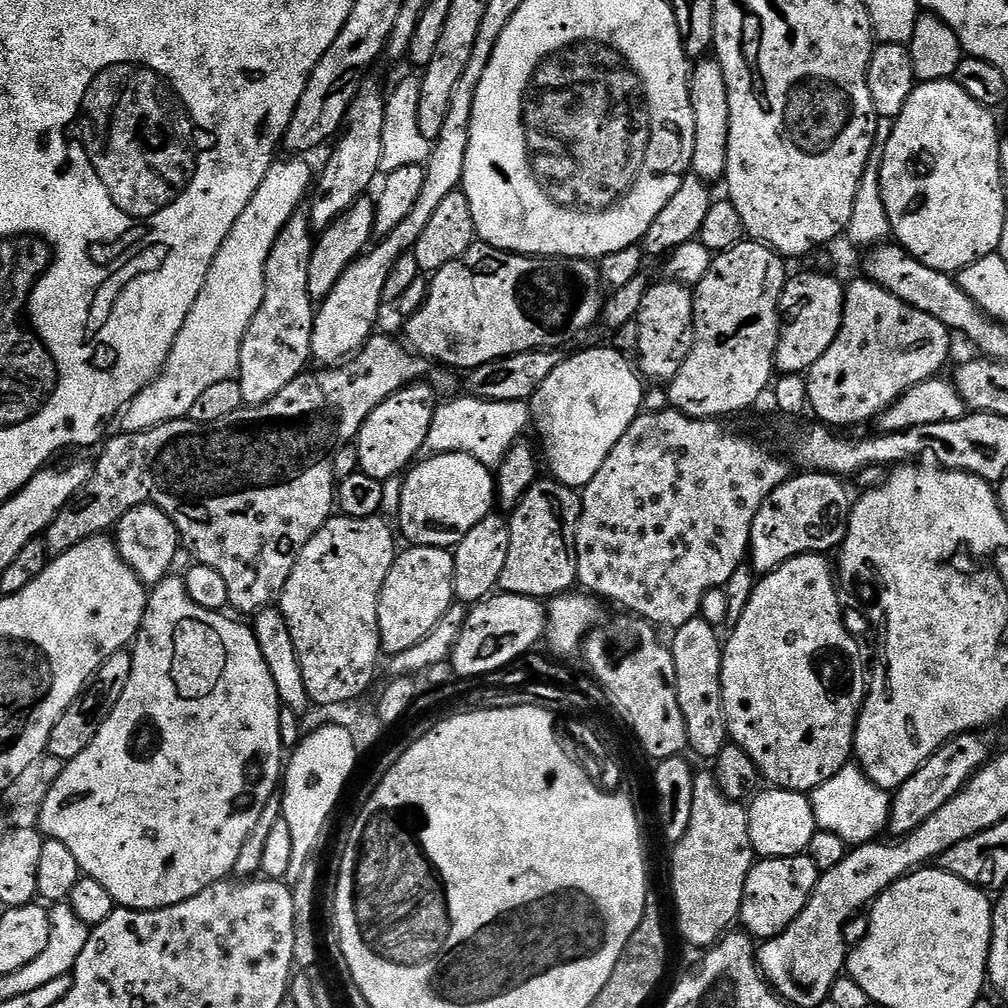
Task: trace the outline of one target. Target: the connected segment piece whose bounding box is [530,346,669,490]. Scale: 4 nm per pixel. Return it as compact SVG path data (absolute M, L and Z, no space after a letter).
M611 346L605 348L588 348L577 356L564 358L559 366L553 370L538 386L530 401L530 420L536 424L536 432L540 435L539 447L542 456L548 459L548 468L551 479L557 480L559 484L565 484L567 488L582 490L602 470L602 462L614 450L618 438L626 434L626 430L636 421L643 408L650 412L662 412L669 407L667 391L652 392L644 400L644 388L637 369L628 361L625 353L617 352Z

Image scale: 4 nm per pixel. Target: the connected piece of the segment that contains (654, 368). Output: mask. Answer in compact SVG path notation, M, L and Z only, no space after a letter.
M661 279L646 290L641 308L635 316L638 342L634 352L640 355L638 372L641 377L671 382L678 370L682 370L682 362L686 362L694 342L692 327L695 301L693 289L684 284L675 284L672 280Z

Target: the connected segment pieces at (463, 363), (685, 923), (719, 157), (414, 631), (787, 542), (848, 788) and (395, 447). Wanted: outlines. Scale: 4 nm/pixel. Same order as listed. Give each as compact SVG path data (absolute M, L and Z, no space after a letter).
M474 242L466 254L442 266L431 277L428 297L416 313L407 317L403 339L416 355L429 362L437 360L440 366L452 370L471 370L519 352L563 349L563 344L570 343L579 332L601 319L605 301L600 269L591 260L517 256L483 242Z
M711 771L696 772L690 826L675 844L672 900L676 903L676 928L686 943L707 950L737 923L746 878L754 863L748 809L741 801L722 794Z
M715 58L697 59L688 78L688 89L690 106L694 110L694 158L691 175L705 182L723 181L730 138L730 98L720 63Z
M412 546L409 552L401 551L397 555L394 566L382 586L382 594L378 602L378 630L380 631L380 647L389 657L402 654L402 650L410 650L414 642L422 642L434 626L446 614L446 610L454 603L452 594L452 579L454 578L454 558L447 548L421 548Z
M815 470L809 471L804 475L808 476L793 475L785 480L784 483L779 484L766 498L766 502L762 502L762 506L754 518L752 529L750 530L748 550L751 567L757 573L767 574L772 572L790 558L801 556L807 552L831 553L831 548L837 547L839 549L843 545L844 539L848 536L850 499L848 500L848 492L844 489L845 481L830 476L827 472Z
M850 762L834 774L834 778L826 778L822 786L818 786L810 794L817 829L821 832L838 834L849 846L873 843L876 836L888 827L888 815L892 809L892 796L880 788L861 770L859 764Z
M431 383L408 384L390 394L386 402L382 402L370 413L354 441L360 463L359 471L383 482L391 476L400 476L424 452L426 434L430 434L430 422L438 403L435 394Z

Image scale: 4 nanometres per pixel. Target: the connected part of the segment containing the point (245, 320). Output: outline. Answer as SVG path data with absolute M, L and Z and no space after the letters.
M288 158L273 160L270 170L266 170L266 178L262 178L262 186L254 190L254 198L242 210L238 222L226 234L226 242L218 250L214 262L210 266L210 274L206 274L206 282L194 298L194 306L190 306L190 314L186 314L186 322L182 322L182 330L174 338L174 346L164 363L164 369L156 375L151 384L147 384L141 392L123 409L119 417L120 432L145 432L154 426L162 426L171 420L183 420L187 417L190 406L194 401L217 382L233 379L240 371L240 351L242 338L258 310L262 306L264 293L264 267L266 258L270 258L270 250L274 250L274 242L278 234L282 234L282 226L290 222L296 212L301 211L306 197L310 192L310 176L308 180L308 164L304 158Z

